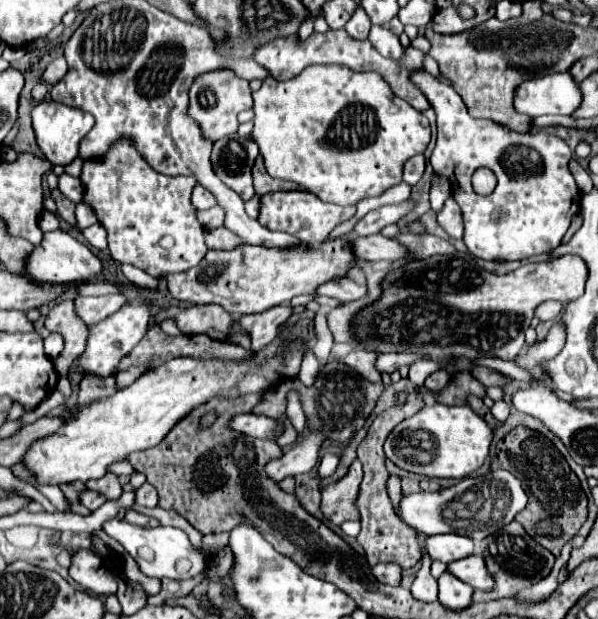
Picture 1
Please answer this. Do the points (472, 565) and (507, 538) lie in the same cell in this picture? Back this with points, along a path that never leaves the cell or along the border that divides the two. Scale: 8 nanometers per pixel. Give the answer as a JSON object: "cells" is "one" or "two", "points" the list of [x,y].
{"cells":"two","points":[[474,591],[489,591],[492,590],[496,584],[495,577],[489,572],[489,569],[485,564],[485,559],[483,558],[483,555],[478,551]]}

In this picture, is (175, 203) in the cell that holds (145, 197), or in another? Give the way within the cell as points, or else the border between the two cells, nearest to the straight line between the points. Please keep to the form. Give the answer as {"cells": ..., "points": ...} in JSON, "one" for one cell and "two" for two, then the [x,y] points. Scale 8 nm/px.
{"cells":"one","points":[[157,211]]}

